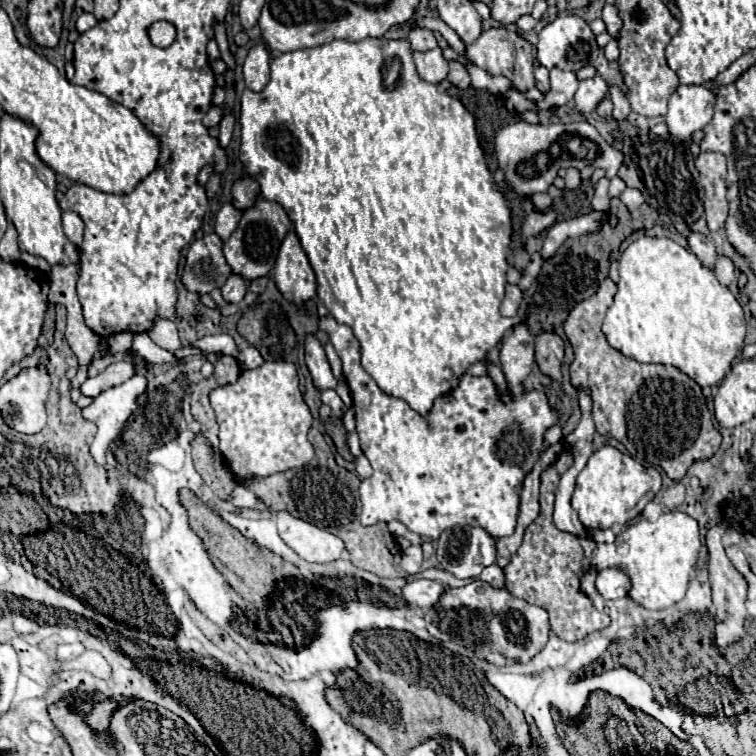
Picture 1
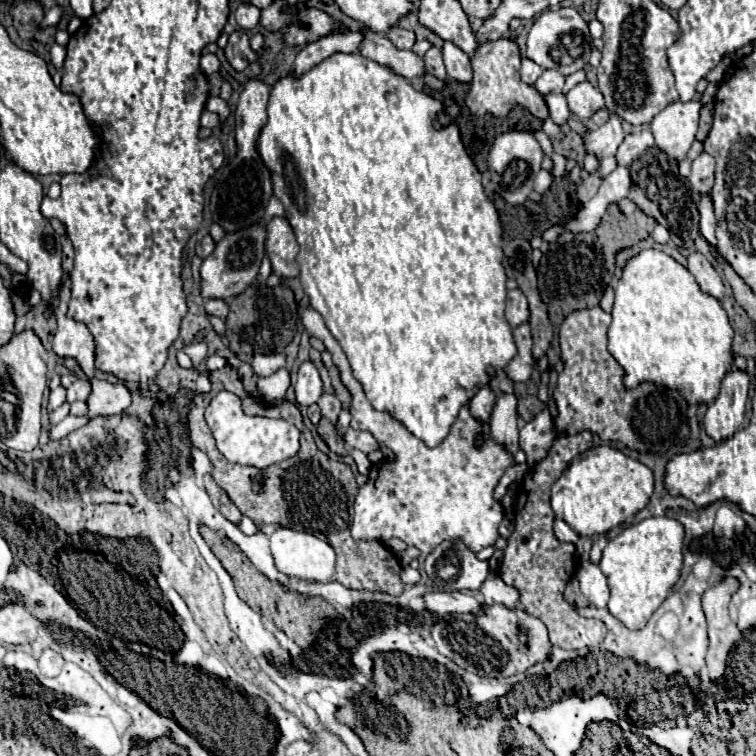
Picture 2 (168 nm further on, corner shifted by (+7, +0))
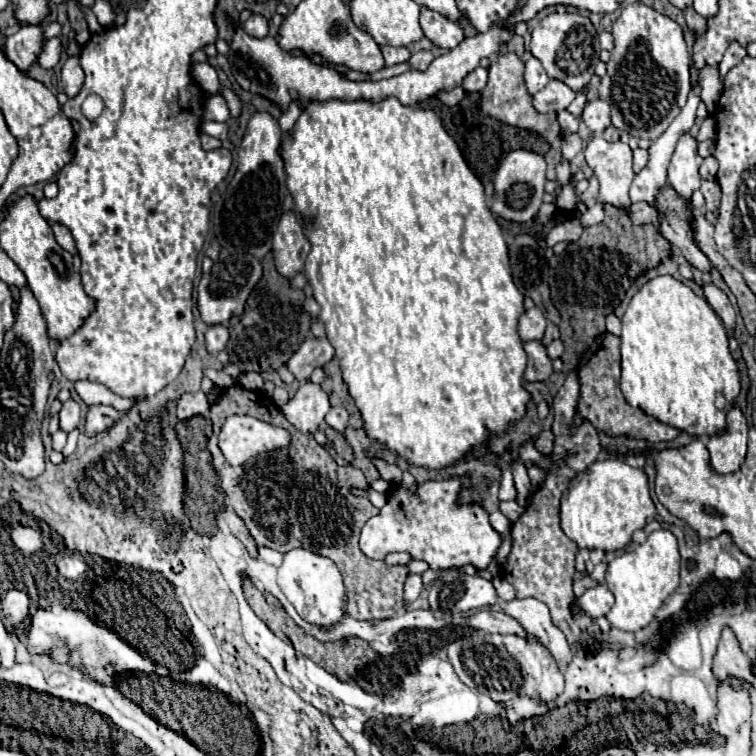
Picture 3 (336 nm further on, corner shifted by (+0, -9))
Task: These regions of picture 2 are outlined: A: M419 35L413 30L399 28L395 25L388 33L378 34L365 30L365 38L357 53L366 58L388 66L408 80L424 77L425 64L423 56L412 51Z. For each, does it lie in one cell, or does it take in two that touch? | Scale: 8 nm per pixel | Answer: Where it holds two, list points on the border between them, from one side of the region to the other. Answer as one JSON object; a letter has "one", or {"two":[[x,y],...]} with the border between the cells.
{"A":{"two":[[385,36],[398,48],[411,50]]}}

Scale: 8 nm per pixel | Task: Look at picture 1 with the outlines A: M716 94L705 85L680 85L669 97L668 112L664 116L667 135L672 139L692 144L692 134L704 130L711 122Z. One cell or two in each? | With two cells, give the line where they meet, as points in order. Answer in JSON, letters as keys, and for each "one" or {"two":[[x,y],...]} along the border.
{"A":"one"}

